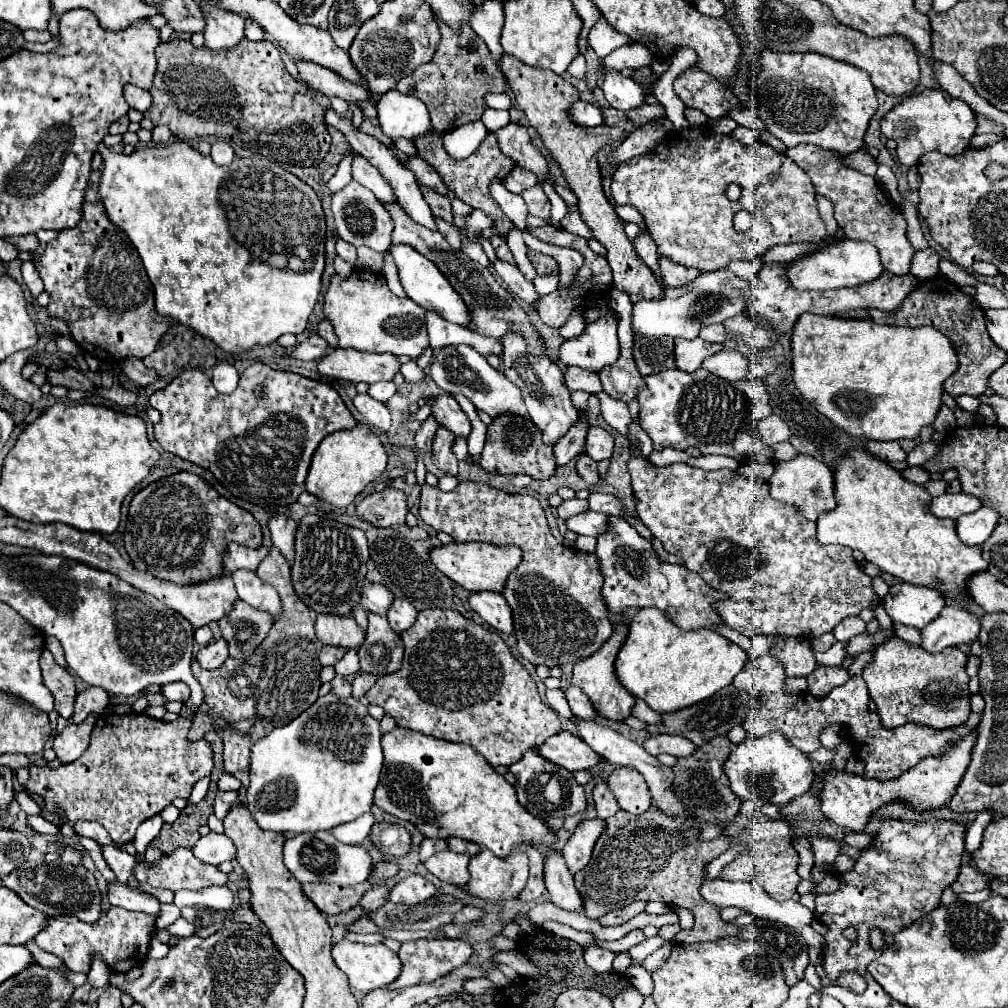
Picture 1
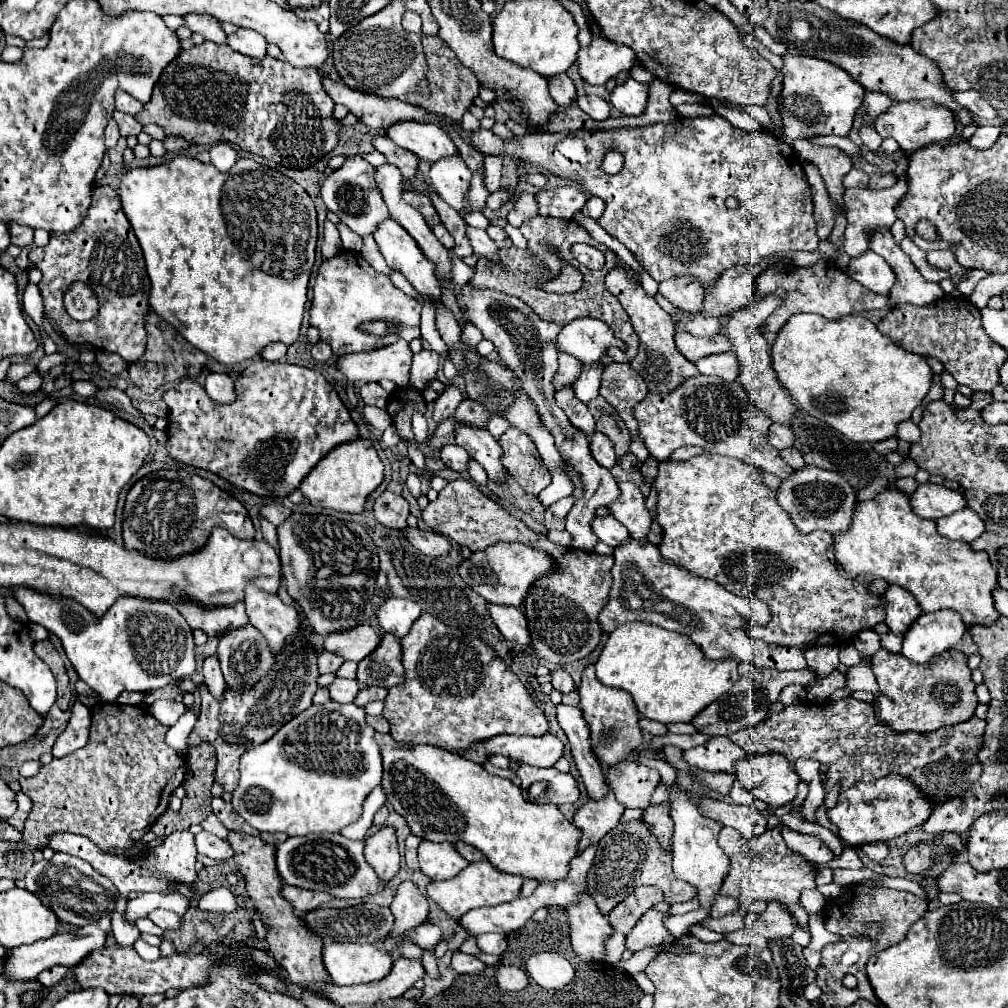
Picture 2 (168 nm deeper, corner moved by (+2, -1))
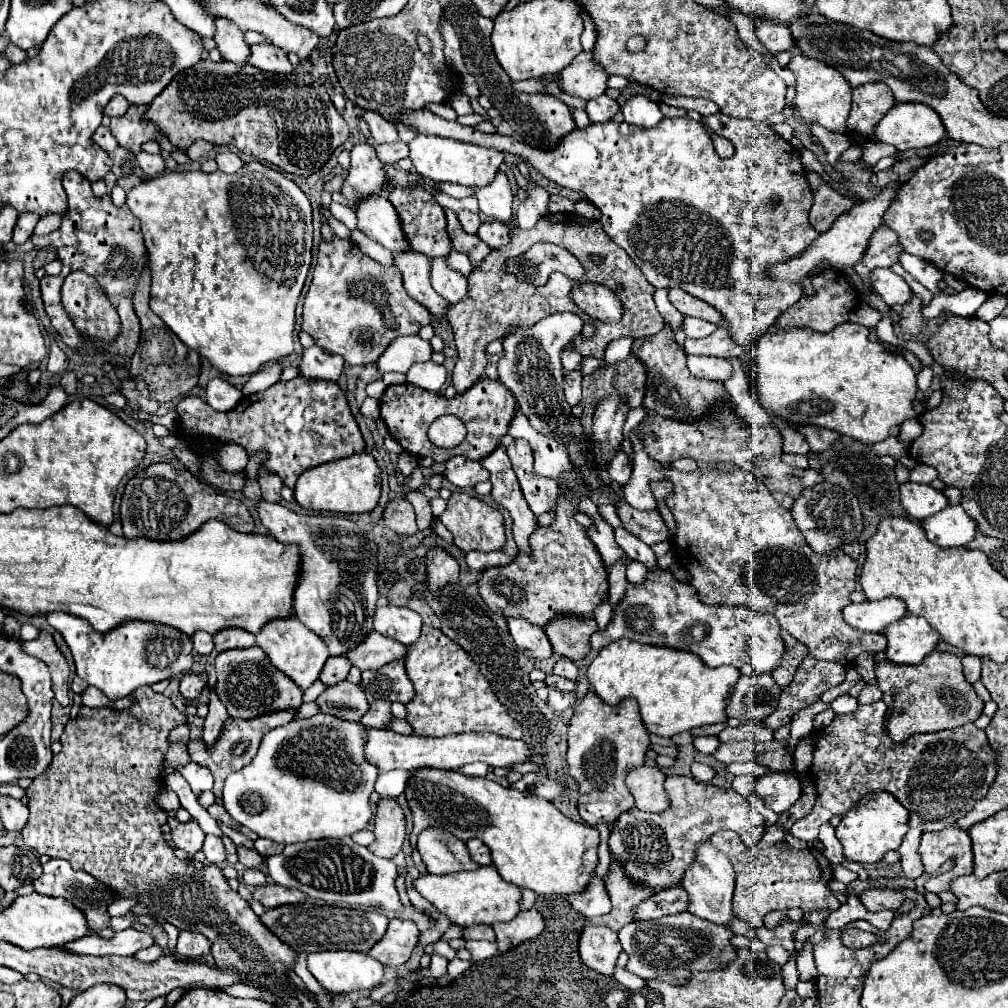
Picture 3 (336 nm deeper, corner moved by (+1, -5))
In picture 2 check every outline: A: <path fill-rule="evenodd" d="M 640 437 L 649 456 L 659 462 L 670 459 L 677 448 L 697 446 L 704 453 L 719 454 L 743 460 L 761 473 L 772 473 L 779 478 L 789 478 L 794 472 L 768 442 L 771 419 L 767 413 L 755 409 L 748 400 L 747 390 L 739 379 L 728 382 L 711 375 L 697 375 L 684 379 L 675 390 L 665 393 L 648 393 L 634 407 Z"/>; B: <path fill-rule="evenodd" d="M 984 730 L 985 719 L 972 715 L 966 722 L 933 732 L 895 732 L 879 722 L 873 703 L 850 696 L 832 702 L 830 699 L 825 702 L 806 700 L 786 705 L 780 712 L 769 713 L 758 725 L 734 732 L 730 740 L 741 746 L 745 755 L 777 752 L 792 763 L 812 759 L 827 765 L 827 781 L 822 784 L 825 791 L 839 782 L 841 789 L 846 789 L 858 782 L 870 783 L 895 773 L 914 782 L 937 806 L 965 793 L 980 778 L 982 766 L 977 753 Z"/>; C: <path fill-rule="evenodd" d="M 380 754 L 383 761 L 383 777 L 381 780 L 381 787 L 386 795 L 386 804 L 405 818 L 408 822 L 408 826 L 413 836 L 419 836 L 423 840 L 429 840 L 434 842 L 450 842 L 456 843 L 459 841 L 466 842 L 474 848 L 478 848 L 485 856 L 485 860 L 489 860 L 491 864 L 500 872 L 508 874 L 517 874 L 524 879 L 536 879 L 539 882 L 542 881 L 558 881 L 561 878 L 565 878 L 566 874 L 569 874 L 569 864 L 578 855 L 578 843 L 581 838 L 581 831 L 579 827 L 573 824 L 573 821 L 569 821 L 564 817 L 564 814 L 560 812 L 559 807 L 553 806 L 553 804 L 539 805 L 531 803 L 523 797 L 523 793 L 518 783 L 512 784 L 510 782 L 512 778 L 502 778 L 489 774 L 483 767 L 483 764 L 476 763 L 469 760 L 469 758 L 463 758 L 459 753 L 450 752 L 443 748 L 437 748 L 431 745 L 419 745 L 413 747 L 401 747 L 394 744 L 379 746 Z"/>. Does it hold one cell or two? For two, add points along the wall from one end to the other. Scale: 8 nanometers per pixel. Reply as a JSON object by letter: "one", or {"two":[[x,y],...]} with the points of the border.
{"A":"one","B":"one","C":"one"}

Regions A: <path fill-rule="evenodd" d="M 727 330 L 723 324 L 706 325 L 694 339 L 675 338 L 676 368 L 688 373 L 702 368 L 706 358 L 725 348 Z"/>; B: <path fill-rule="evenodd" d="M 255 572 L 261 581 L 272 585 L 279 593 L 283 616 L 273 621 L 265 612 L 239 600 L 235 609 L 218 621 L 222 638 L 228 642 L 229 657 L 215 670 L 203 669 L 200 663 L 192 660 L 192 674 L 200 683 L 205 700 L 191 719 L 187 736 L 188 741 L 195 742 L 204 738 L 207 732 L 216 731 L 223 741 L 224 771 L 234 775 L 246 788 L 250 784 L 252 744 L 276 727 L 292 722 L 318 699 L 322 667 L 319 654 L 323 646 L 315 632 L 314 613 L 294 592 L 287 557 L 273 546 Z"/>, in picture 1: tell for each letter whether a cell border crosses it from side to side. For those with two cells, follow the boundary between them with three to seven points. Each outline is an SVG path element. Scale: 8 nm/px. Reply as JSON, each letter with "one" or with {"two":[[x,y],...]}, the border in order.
{"A":{"two":[[699,335],[708,342],[724,344]]},"B":{"two":[[274,621],[267,635],[249,659],[240,660],[232,656],[229,657]]}}

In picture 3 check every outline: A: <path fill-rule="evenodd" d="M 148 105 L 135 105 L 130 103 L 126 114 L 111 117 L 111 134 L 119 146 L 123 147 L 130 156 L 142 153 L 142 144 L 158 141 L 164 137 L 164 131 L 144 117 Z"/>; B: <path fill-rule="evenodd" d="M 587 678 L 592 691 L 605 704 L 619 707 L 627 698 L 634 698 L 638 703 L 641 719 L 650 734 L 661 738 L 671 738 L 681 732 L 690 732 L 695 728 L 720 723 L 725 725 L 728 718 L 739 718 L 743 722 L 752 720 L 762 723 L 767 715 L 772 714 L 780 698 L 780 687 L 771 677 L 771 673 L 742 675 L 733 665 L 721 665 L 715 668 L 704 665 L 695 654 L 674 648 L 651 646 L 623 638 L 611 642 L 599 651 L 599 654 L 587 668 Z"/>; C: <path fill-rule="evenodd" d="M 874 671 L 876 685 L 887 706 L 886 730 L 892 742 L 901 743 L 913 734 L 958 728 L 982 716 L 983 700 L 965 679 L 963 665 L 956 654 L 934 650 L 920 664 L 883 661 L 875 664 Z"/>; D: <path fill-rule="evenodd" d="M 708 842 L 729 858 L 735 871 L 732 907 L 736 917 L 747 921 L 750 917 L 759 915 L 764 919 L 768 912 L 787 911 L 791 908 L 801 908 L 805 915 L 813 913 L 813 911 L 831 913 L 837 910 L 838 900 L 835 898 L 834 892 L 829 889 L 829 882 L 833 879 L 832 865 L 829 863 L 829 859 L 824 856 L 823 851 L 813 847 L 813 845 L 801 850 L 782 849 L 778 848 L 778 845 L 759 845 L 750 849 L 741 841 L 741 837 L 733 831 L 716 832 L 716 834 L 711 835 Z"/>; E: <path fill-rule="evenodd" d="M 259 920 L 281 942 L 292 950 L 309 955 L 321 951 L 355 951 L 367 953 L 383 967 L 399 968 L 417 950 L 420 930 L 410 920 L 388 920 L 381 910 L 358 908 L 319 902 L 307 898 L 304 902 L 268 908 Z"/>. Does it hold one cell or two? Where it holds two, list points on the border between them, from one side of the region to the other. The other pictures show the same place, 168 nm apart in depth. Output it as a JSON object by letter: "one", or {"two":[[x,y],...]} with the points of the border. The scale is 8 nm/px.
{"A":"one","B":{"two":[[741,674],[733,686],[726,705],[725,714],[728,717]]},"C":"one","D":"one","E":{"two":[[389,920],[384,934],[365,952]]}}

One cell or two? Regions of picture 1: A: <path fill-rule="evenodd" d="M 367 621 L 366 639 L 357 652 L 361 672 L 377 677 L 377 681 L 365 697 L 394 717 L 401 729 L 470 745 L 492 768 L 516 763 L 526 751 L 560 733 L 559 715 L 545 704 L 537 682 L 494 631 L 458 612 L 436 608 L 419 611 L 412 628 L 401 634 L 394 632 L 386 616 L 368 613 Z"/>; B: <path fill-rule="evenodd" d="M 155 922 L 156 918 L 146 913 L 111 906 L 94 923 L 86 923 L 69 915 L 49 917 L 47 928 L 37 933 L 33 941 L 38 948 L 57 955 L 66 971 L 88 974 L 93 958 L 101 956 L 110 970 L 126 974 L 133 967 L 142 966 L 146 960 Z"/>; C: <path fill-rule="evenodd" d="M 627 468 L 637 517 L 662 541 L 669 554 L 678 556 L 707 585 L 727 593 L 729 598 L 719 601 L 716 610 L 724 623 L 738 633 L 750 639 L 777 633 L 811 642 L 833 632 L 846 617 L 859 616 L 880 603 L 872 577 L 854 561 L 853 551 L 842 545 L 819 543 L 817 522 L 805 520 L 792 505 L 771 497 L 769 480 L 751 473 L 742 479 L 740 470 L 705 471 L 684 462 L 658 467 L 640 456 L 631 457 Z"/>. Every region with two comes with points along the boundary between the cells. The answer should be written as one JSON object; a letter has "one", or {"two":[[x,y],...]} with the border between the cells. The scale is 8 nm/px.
{"A":{"two":[[399,634],[404,648],[400,668],[377,678]]},"B":"one","C":"one"}

